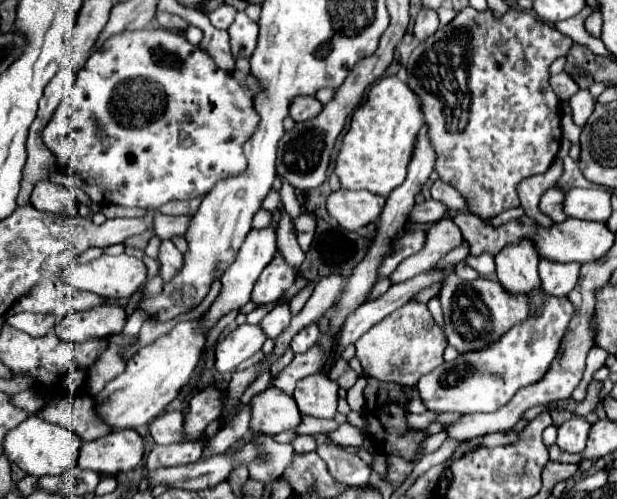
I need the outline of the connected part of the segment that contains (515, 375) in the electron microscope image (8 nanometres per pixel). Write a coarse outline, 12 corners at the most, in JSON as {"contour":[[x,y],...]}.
{"contour":[[530,293],[526,321],[424,375],[432,413],[488,413],[544,377],[574,315]]}

